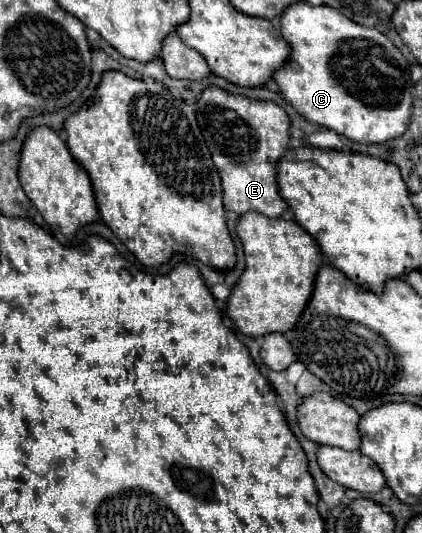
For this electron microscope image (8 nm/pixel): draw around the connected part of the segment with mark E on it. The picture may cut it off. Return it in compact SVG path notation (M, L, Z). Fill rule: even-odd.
M212 85L196 101L196 121L222 179L224 207L236 215L256 211L268 217L280 217L288 205L278 193L274 163L290 149L290 121L286 111L276 103L234 95Z

